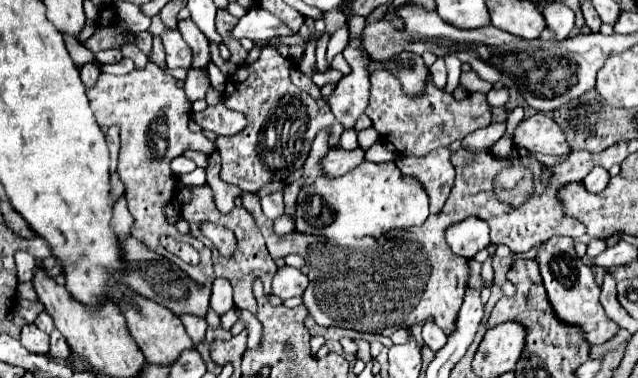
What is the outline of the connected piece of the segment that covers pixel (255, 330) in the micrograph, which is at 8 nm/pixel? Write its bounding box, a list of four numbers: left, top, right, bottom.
[238,310,262,351]

